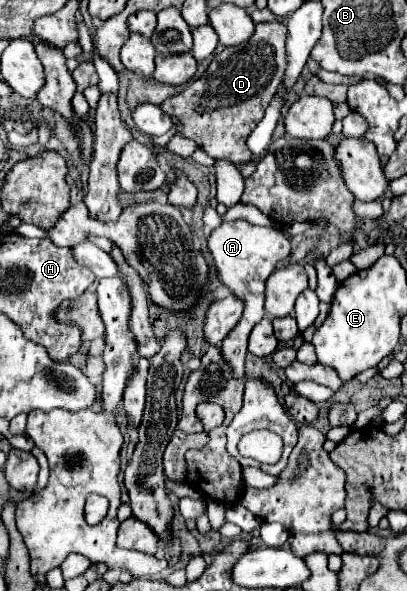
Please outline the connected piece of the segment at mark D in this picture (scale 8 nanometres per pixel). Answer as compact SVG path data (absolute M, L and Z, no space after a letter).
M258 24L248 42L224 48L220 54L216 54L212 58L208 70L198 80L194 80L186 90L182 90L182 94L168 98L162 104L162 110L168 116L178 118L182 122L180 132L186 138L194 140L214 160L224 158L234 164L248 162L252 156L250 156L250 150L246 148L244 142L246 142L248 134L254 130L254 126L264 118L264 110L268 108L270 100L274 98L274 94L284 78L284 70L286 70L284 44L286 44L286 26L284 24Z

